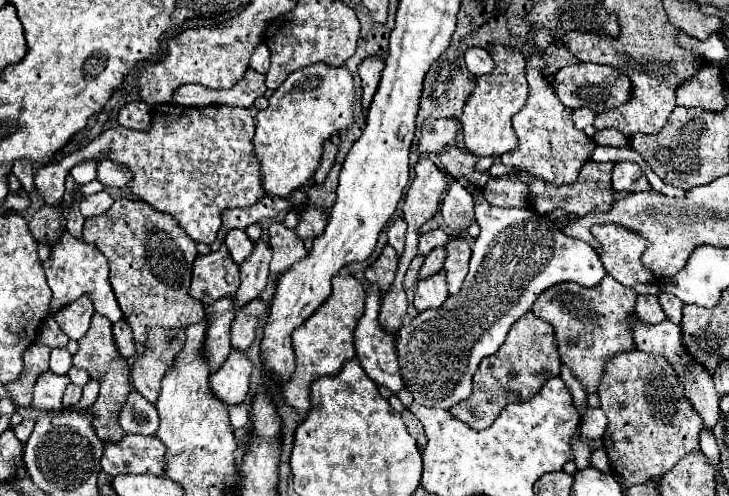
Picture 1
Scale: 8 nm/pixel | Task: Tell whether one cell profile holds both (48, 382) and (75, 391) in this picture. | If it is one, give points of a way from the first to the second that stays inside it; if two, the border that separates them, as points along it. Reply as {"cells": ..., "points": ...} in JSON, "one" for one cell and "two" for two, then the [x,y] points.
{"cells":"two","points":[[65,410],[62,403],[62,399],[63,394],[65,393],[65,390],[67,389],[67,386],[70,383]]}

